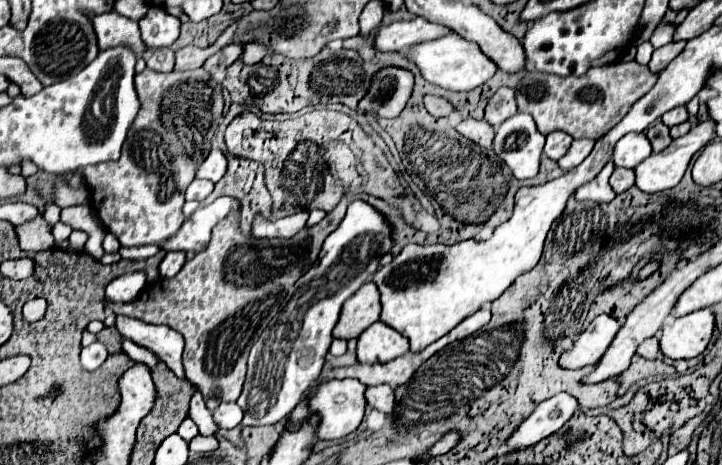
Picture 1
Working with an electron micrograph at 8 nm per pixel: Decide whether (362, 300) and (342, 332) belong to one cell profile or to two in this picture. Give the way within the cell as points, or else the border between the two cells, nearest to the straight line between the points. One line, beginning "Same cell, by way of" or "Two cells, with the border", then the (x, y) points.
Same cell, by way of (355, 319)

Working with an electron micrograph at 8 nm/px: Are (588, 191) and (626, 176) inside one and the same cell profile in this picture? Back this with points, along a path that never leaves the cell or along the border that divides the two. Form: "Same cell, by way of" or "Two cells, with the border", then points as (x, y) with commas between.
Two cells, with the border (615, 167), (615, 170), (612, 172), (612, 175), (610, 176), (609, 183), (612, 187), (612, 190), (614, 190), (614, 192), (617, 195)

